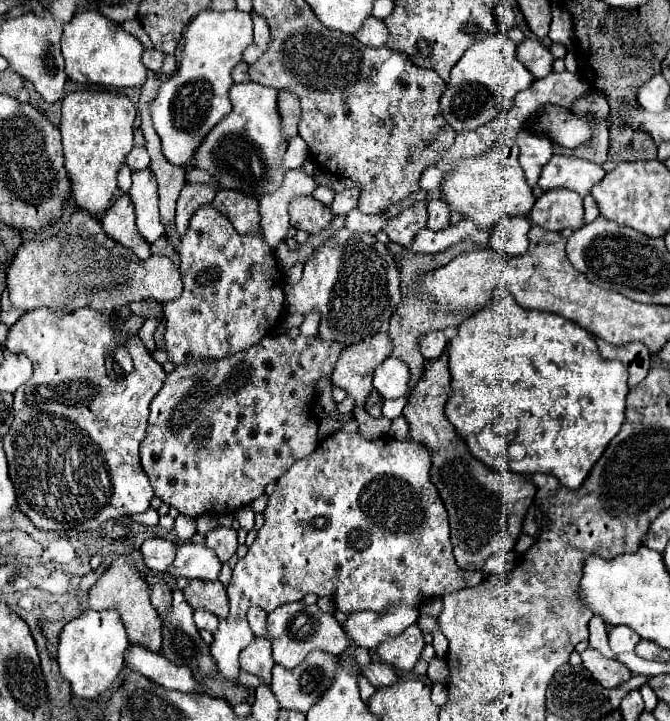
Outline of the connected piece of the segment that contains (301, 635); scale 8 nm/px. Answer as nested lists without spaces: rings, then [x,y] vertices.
[[[303,600],[277,606],[267,618],[267,628],[269,628],[271,646],[273,646],[273,660],[275,664],[281,664],[285,668],[295,668],[309,654],[309,650],[317,648],[333,656],[339,656],[345,652],[349,644],[347,634],[331,614],[325,614],[319,610],[317,604],[305,604]]]

